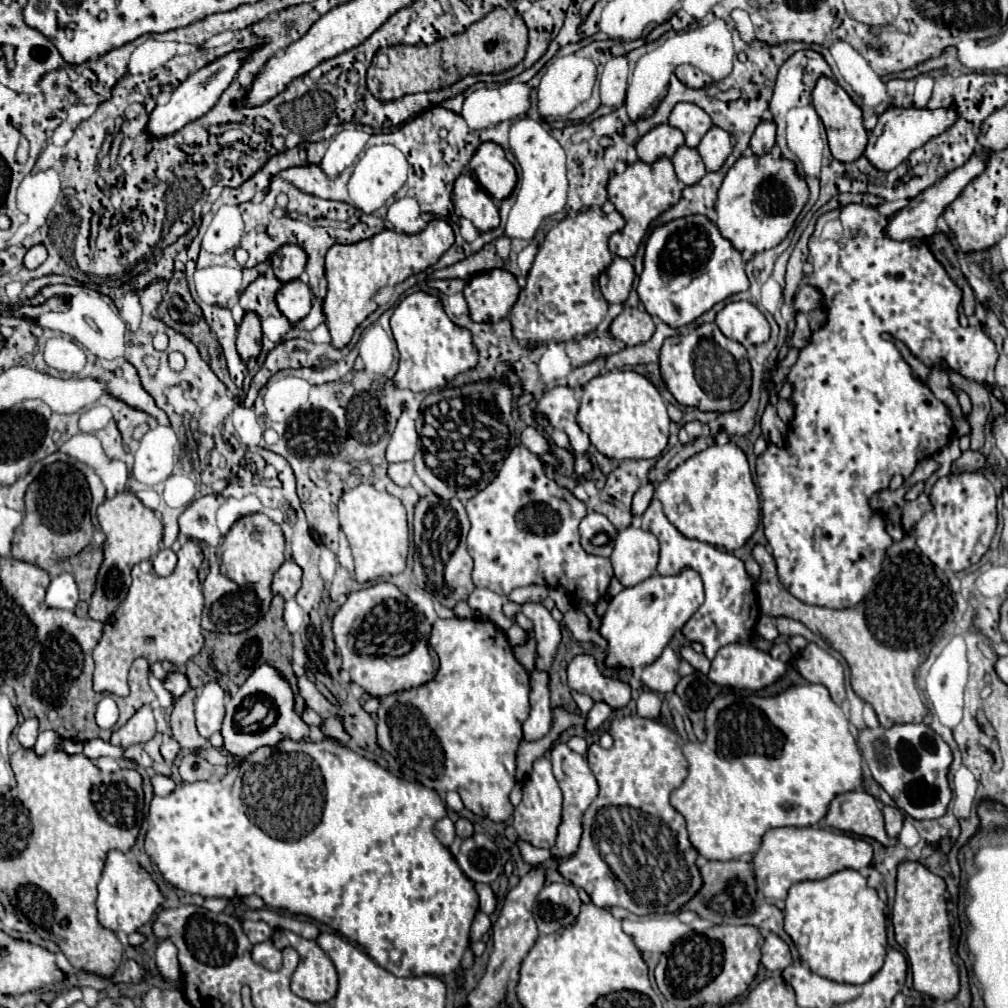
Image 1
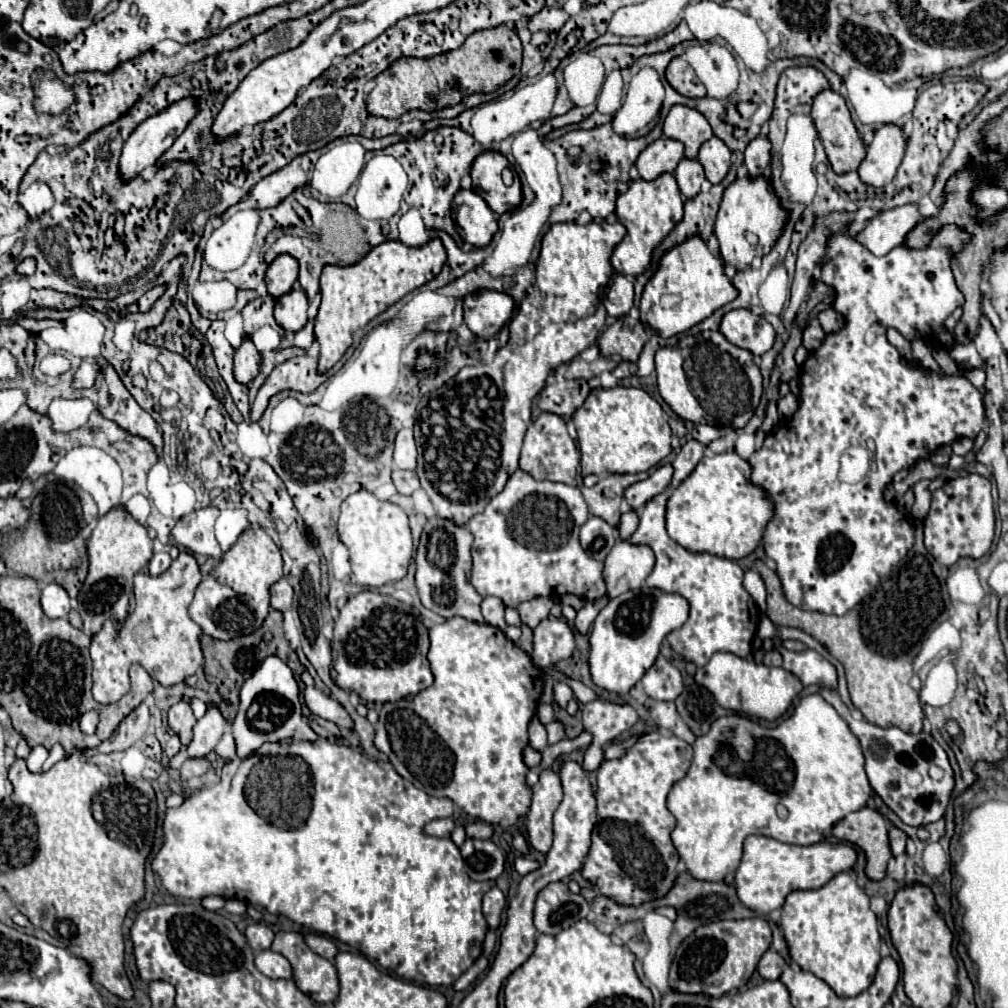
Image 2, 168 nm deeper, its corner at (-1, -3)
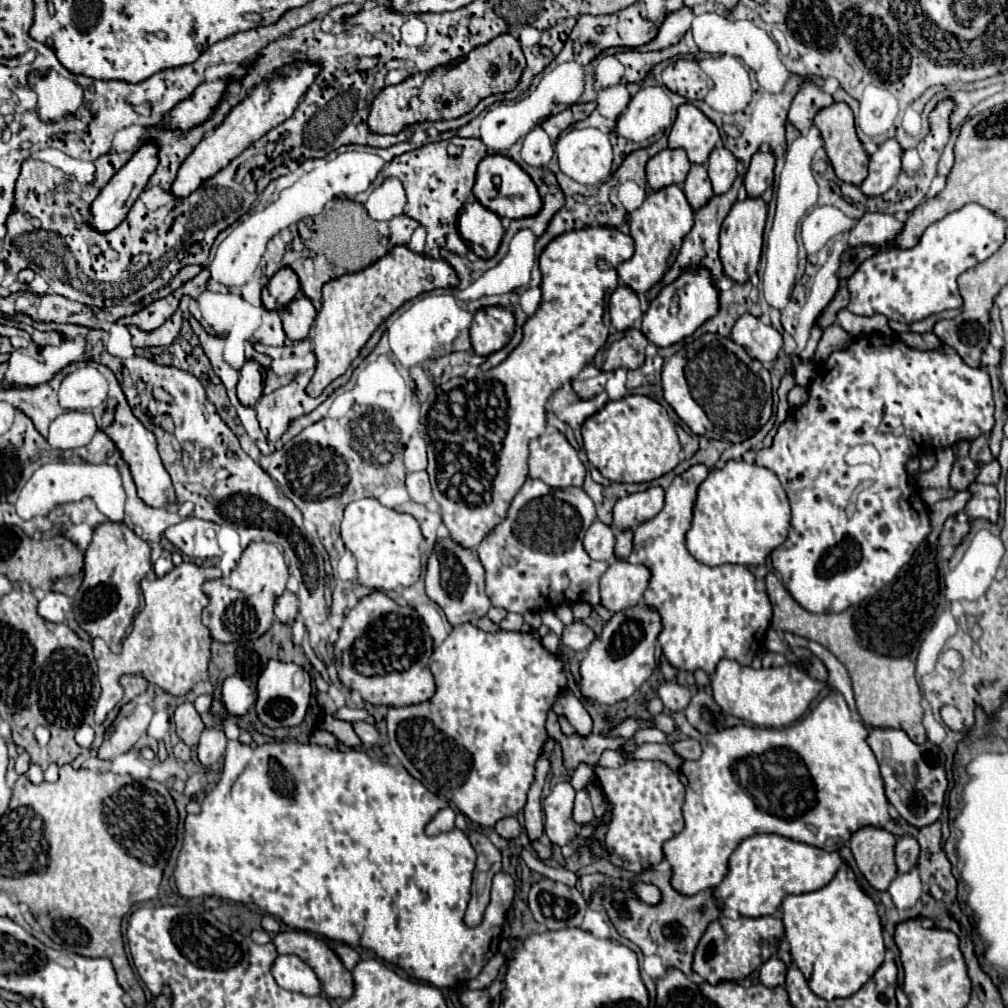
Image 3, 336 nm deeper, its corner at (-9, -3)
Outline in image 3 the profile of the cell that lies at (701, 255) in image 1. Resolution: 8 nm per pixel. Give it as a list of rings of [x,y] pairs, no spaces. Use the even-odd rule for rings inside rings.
[[[689,270],[689,272],[681,274],[673,284],[665,286],[661,290],[661,294],[649,304],[649,310],[643,314],[641,332],[645,334],[645,338],[649,342],[653,342],[659,348],[665,348],[665,346],[671,346],[671,344],[691,336],[705,320],[715,316],[717,310],[719,310],[719,290],[713,286],[709,272],[707,270]],[[673,294],[679,296],[677,316],[669,314],[669,304],[671,304]]]

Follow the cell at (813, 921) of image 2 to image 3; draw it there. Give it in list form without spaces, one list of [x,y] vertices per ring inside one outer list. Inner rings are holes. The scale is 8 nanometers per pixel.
[[[845,866],[823,888],[787,896],[781,912],[793,962],[819,998],[835,1000],[853,996],[883,964],[885,946],[877,906],[857,886],[855,878],[849,878]]]

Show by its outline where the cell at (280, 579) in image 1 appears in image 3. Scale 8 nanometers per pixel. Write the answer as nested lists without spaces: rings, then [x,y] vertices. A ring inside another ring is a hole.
[[[287,590],[287,592],[285,592],[283,596],[279,596],[277,602],[275,602],[275,616],[277,616],[277,620],[281,620],[283,624],[289,624],[289,626],[291,626],[291,624],[295,622],[297,614],[299,614],[297,596]]]

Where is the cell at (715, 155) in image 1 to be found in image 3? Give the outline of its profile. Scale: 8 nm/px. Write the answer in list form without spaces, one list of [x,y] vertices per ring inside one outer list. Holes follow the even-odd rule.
[[[721,144],[711,152],[711,158],[707,162],[707,172],[709,172],[709,180],[713,184],[713,192],[717,196],[725,194],[731,188],[731,184],[737,176],[735,166],[737,166],[737,158]]]

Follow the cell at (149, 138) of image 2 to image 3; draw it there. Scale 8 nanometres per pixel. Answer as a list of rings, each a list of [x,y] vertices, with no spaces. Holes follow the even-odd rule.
[[[155,144],[141,146],[133,154],[133,158],[109,180],[109,184],[105,188],[101,188],[99,196],[91,202],[91,208],[89,208],[91,210],[91,220],[89,220],[91,228],[97,230],[97,232],[111,232],[113,228],[117,228],[125,220],[133,202],[145,190],[145,186],[147,186],[151,174],[155,172],[155,168],[157,168],[157,146]]]

